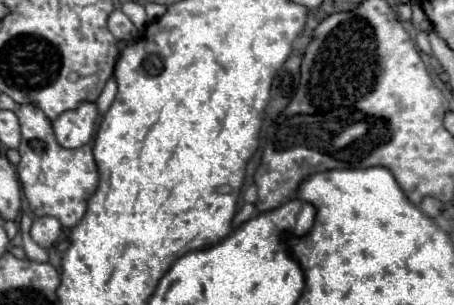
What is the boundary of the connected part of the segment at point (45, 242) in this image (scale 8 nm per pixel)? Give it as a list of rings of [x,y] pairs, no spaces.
[[[42,216],[42,218],[36,218],[32,222],[32,228],[30,228],[30,236],[36,244],[40,244],[42,248],[50,248],[58,236],[62,232],[62,224],[52,218],[52,216]]]

